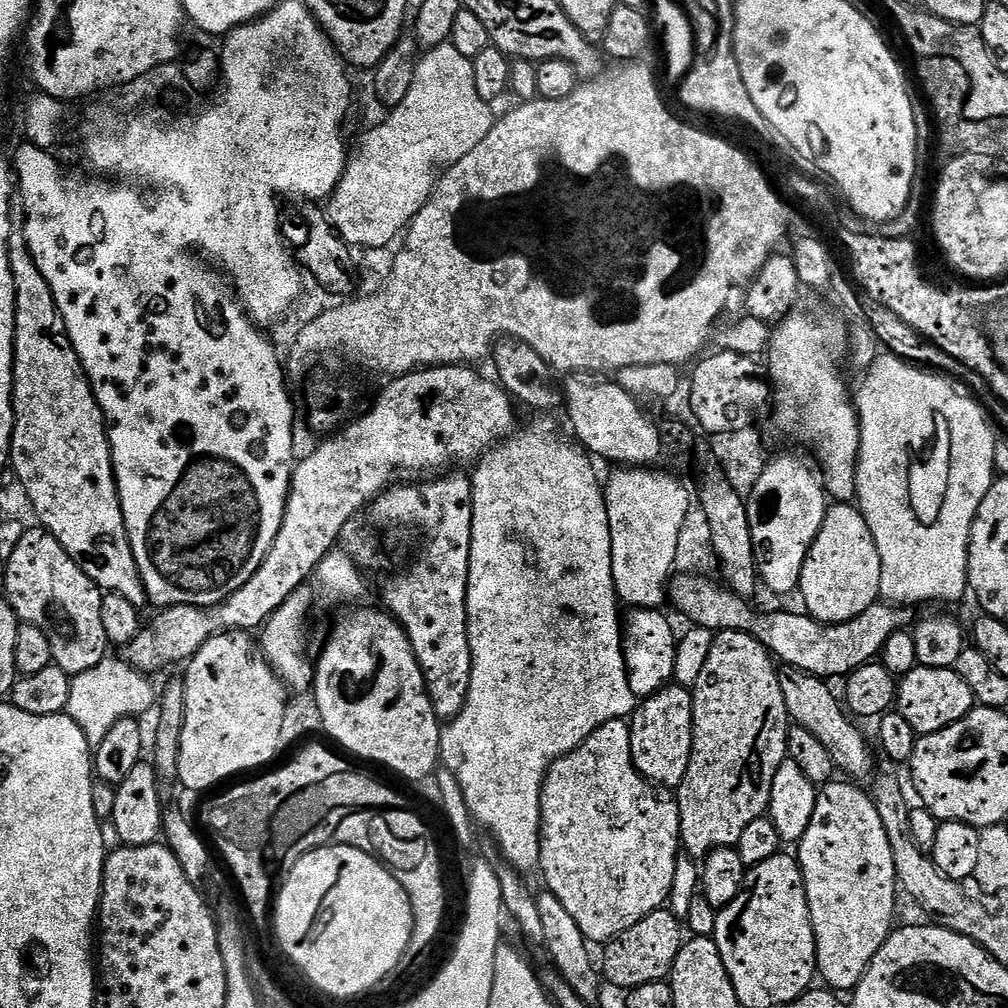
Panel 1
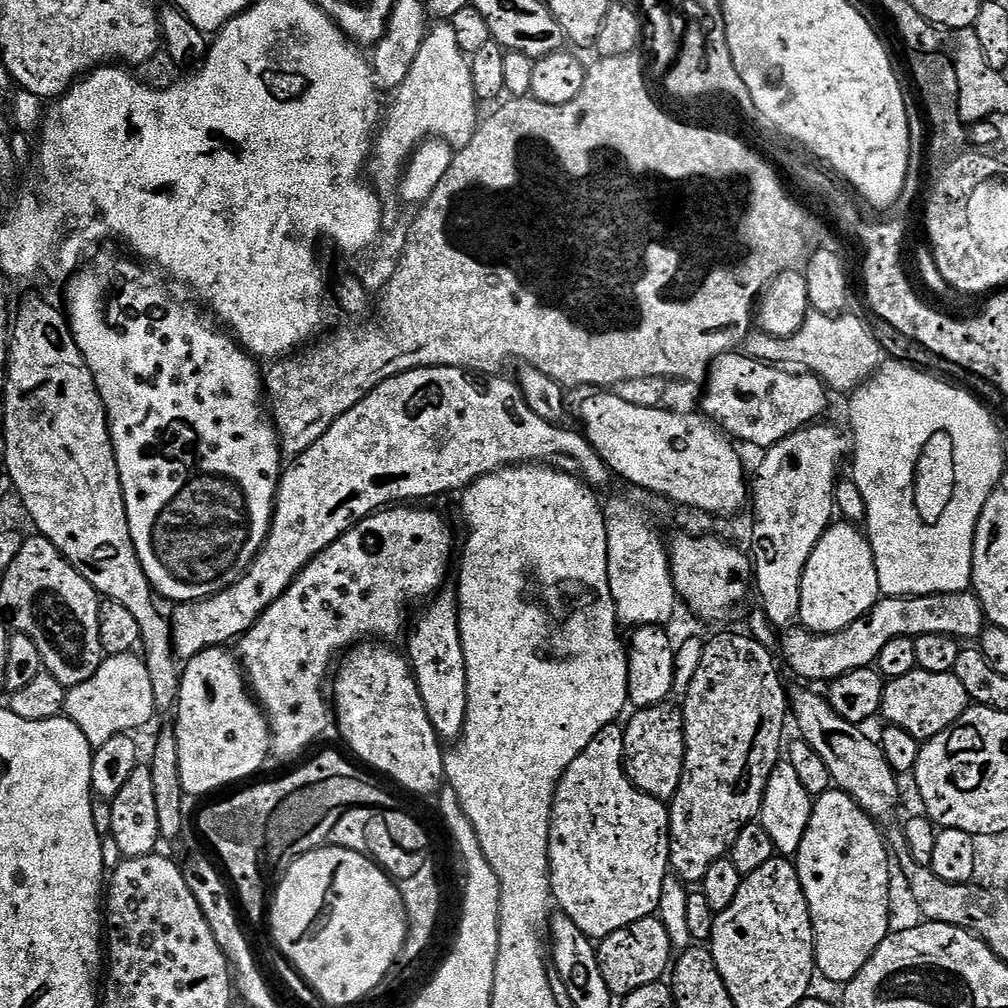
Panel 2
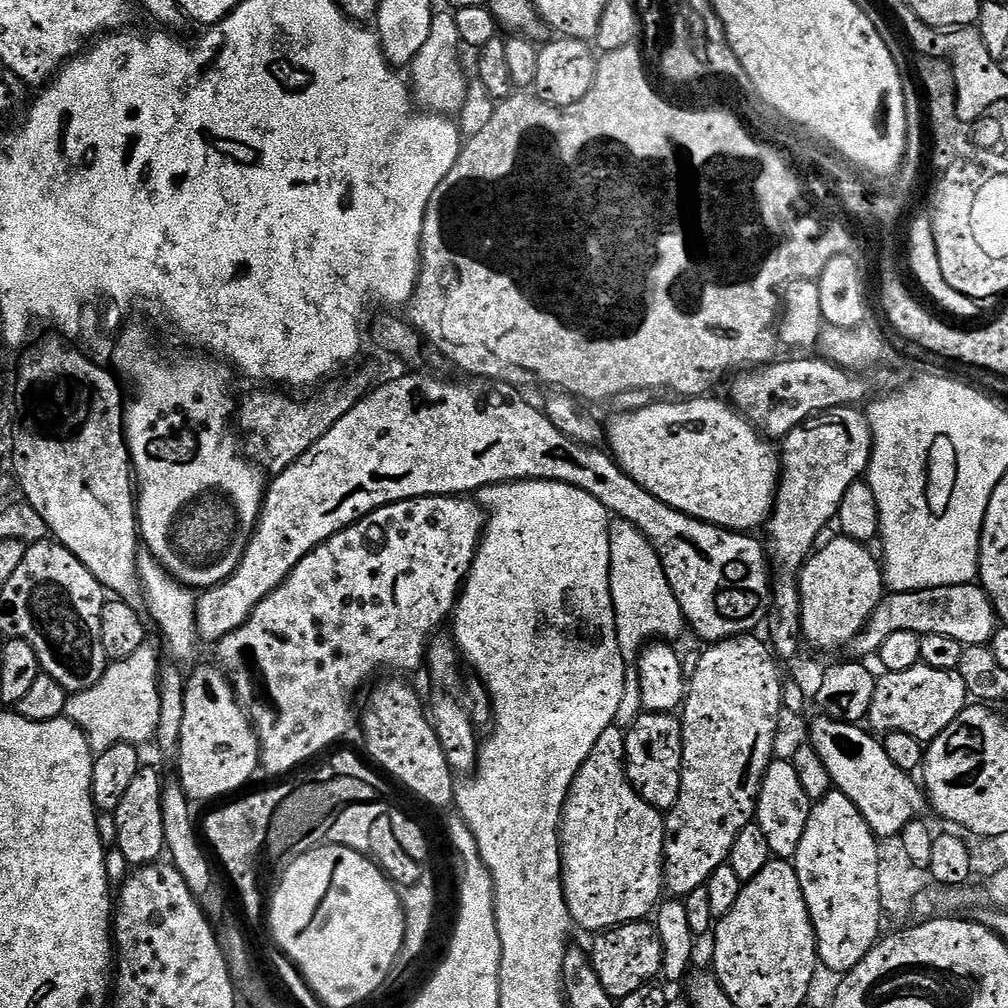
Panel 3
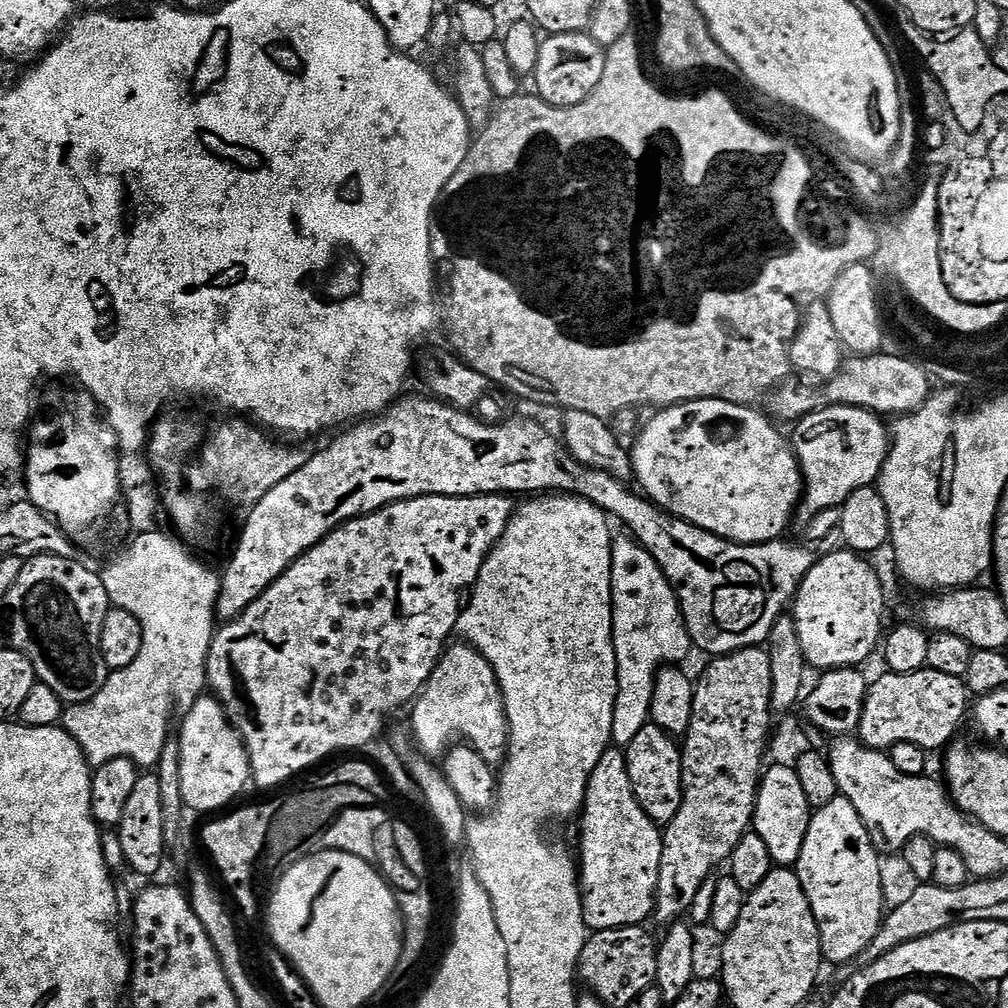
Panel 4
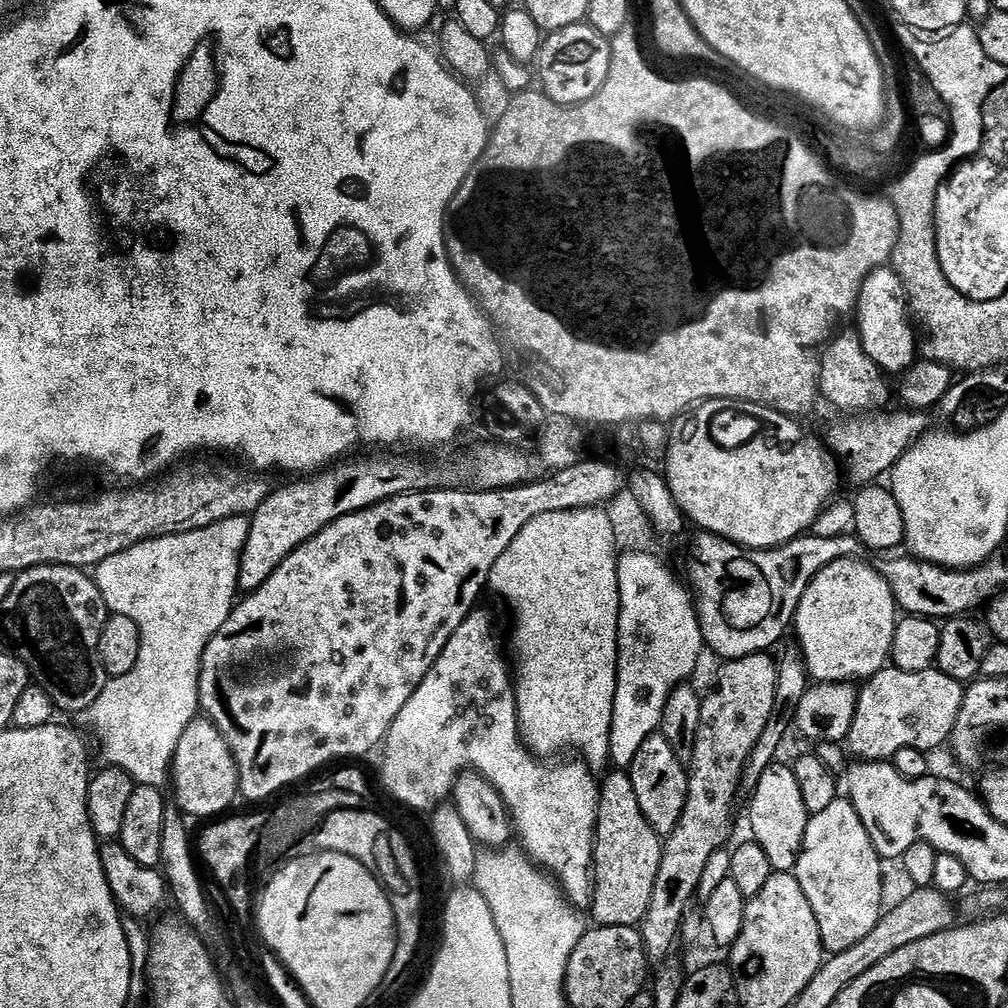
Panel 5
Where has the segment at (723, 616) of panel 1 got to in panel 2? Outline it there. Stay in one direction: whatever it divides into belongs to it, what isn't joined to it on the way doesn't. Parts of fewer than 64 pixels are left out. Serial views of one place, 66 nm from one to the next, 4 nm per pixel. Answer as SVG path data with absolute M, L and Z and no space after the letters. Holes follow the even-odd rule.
M969 590L958 594L930 594L929 596L886 596L877 600L876 604L862 618L850 622L837 632L812 632L803 626L793 626L783 633L780 640L780 648L784 651L784 656L788 659L788 664L792 667L792 672L796 676L801 676L801 681L825 680L831 682L838 677L850 674L854 670L871 668L875 665L878 654L894 638L915 638L926 634L942 634L943 636L955 636L961 642L972 642L979 637L986 627L986 617L984 608L980 604L980 599L975 592Z

